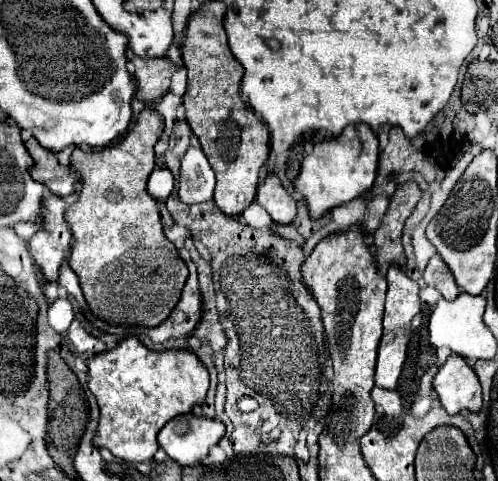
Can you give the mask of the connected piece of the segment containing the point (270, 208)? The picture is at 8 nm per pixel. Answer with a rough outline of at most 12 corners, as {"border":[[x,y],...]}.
{"border":[[270,173],[258,187],[256,203],[274,223],[290,225],[296,201]]}

